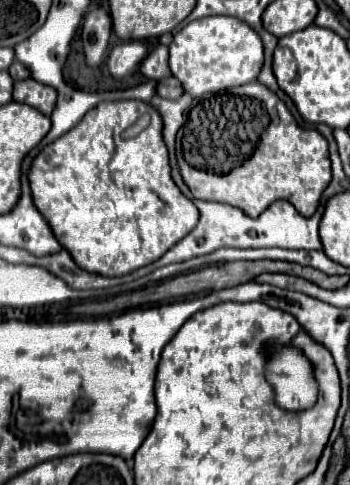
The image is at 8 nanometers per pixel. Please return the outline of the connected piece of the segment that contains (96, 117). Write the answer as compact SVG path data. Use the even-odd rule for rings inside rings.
M134 100L100 102L92 108L70 132L48 144L32 160L28 180L32 200L52 228L58 244L70 252L80 268L100 276L124 276L152 264L180 242L200 218L192 200L172 182L160 114L152 106ZM142 116L148 118L146 126L136 136L128 136L126 130Z

